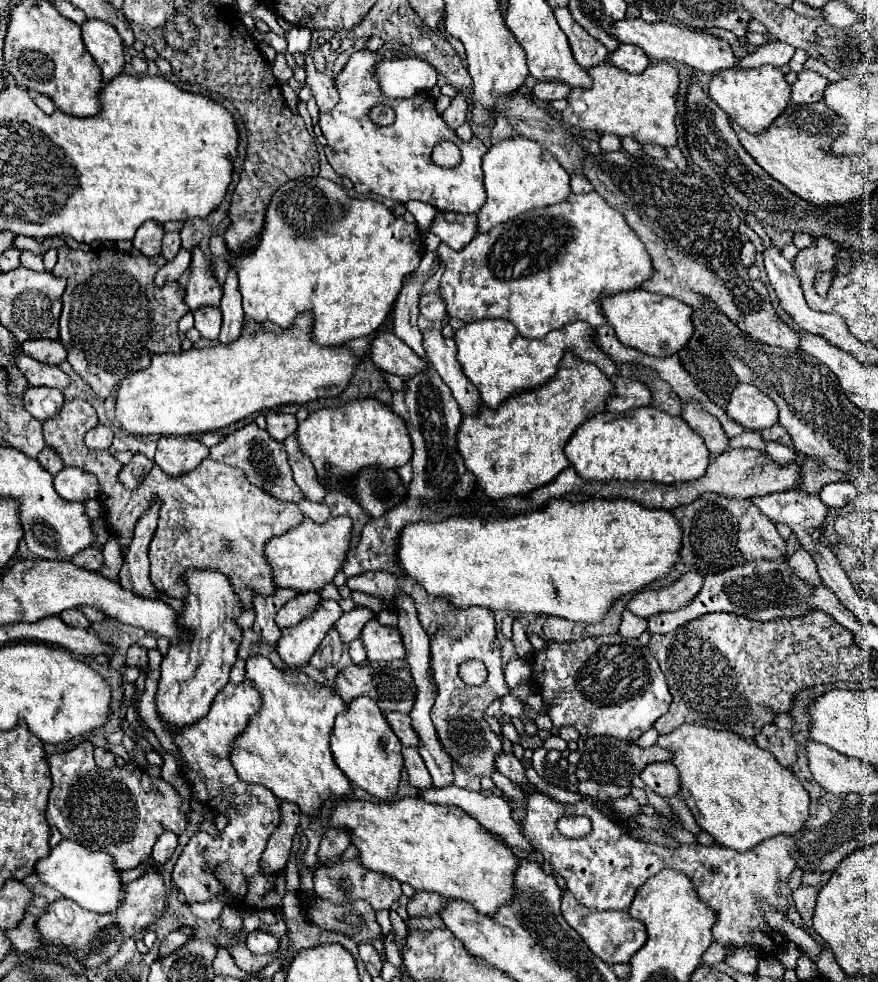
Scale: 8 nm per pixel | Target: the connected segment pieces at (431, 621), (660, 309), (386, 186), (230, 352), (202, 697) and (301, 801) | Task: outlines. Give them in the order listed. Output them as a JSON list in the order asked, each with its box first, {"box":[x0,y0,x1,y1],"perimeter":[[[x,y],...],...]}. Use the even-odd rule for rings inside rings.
[{"box":[346,572,510,778],"perimeter":[[[364,572],[358,576],[348,578],[346,586],[350,590],[360,590],[370,596],[380,598],[386,608],[394,610],[394,602],[398,594],[406,594],[414,600],[418,620],[426,634],[430,636],[430,668],[434,672],[434,682],[438,686],[438,698],[434,704],[434,726],[438,732],[438,740],[446,754],[452,758],[456,766],[462,766],[468,776],[484,778],[492,776],[496,770],[496,758],[498,752],[502,752],[502,740],[498,734],[494,734],[486,722],[486,708],[500,696],[506,696],[510,688],[504,682],[502,674],[502,658],[500,648],[496,640],[496,628],[494,628],[494,614],[486,608],[466,608],[456,610],[446,600],[438,600],[434,596],[428,596],[424,588],[414,584],[412,578],[406,576],[390,576],[388,572]],[[466,660],[480,660],[486,664],[488,678],[480,686],[468,686],[460,674],[458,668]]]},{"box":[602,288,694,358],"perimeter":[[[642,288],[606,296],[606,300],[602,300],[602,316],[616,330],[616,336],[624,346],[636,348],[648,356],[658,358],[676,354],[682,346],[686,346],[694,332],[690,318],[692,308],[688,304],[670,296],[650,294]]]},{"box":[320,52,486,214],"perimeter":[[[354,52],[348,60],[348,64],[342,68],[342,72],[334,78],[334,86],[340,94],[338,104],[326,112],[320,114],[320,128],[322,134],[326,138],[326,158],[330,162],[330,166],[334,168],[334,172],[338,176],[346,176],[352,180],[354,190],[358,194],[378,194],[384,198],[392,198],[396,202],[410,202],[410,200],[420,200],[426,204],[432,204],[434,208],[442,210],[442,212],[462,212],[462,214],[476,214],[484,200],[486,200],[486,192],[484,192],[484,184],[482,184],[482,156],[486,154],[486,146],[482,142],[462,142],[454,130],[448,130],[448,126],[444,124],[444,120],[438,116],[436,108],[434,108],[434,100],[430,98],[430,94],[422,92],[418,96],[406,98],[406,100],[390,100],[386,98],[380,90],[376,80],[370,76],[374,64],[382,58],[394,58],[396,52],[388,52],[388,54],[378,54],[378,52]],[[376,104],[390,104],[392,110],[396,112],[396,120],[390,126],[378,126],[370,120],[370,110]],[[440,140],[450,140],[460,148],[462,160],[458,166],[454,168],[442,168],[442,166],[434,166],[430,160],[432,148],[440,142]]]},{"box":[116,314,358,436],"perimeter":[[[300,314],[294,326],[282,334],[242,334],[236,344],[220,344],[202,350],[192,348],[180,354],[154,354],[146,370],[130,372],[130,376],[122,378],[116,386],[116,422],[132,436],[190,436],[220,430],[252,412],[268,410],[278,404],[306,404],[322,396],[338,396],[346,388],[358,360],[346,346],[322,348],[310,340],[310,320],[312,316]]]},{"box":[156,570,244,726],"perimeter":[[[190,570],[182,578],[188,596],[184,598],[176,624],[188,640],[170,644],[168,654],[162,660],[156,692],[160,718],[174,726],[188,726],[204,718],[216,694],[226,686],[242,642],[242,628],[236,624],[236,618],[244,612],[244,606],[226,574],[214,570]]]},{"box":[230,656,350,814],"perimeter":[[[250,656],[246,660],[246,680],[258,688],[262,706],[230,750],[230,762],[238,778],[246,784],[266,786],[278,800],[296,802],[304,814],[314,814],[324,800],[348,796],[350,780],[334,764],[328,748],[334,718],[346,710],[338,692],[300,670],[280,670],[266,656]]]}]

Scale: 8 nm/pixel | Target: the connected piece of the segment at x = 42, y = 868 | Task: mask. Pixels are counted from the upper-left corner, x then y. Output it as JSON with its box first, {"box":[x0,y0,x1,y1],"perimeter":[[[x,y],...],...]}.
{"box":[34,838,122,912],"perimeter":[[[64,838],[60,844],[56,844],[46,858],[36,862],[34,872],[46,886],[58,890],[64,898],[74,900],[80,908],[90,912],[114,912],[122,902],[120,872],[114,868],[112,856],[106,852],[88,850],[74,840]]]}

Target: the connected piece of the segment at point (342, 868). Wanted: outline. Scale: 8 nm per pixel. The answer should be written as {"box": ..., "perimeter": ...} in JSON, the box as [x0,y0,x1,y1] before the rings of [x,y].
{"box":[314,858,402,910],"perimeter":[[[342,858],[334,866],[318,866],[314,872],[314,892],[316,892],[316,896],[322,896],[330,902],[354,902],[354,900],[362,898],[362,900],[368,900],[376,910],[390,908],[392,902],[396,902],[402,894],[398,880],[394,880],[390,876],[382,876],[372,870],[366,870],[358,858],[350,858],[350,860]]]}

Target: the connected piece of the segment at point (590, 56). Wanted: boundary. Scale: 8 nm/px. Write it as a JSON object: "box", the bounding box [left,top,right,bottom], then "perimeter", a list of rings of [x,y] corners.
{"box":[554,8,608,70],"perimeter":[[[554,8],[554,16],[558,20],[558,26],[568,36],[568,42],[572,46],[572,54],[582,68],[588,70],[592,66],[600,64],[608,56],[608,50],[598,40],[594,40],[580,24],[574,22],[568,8]]]}

